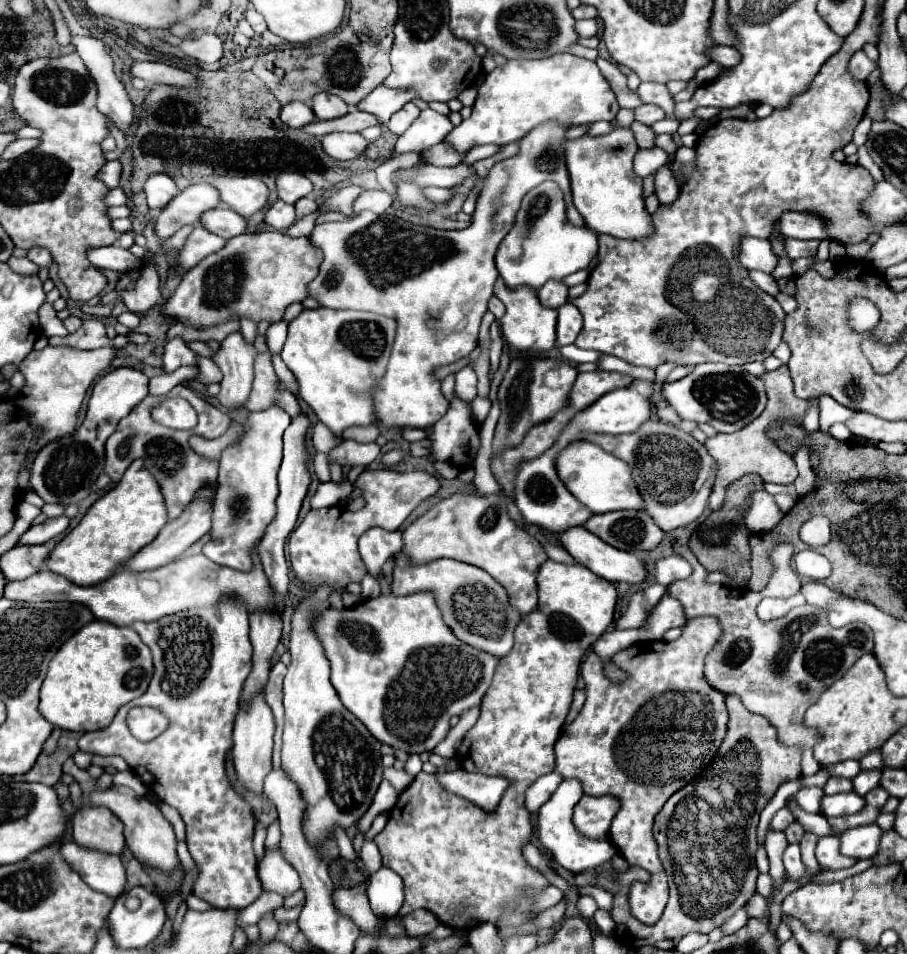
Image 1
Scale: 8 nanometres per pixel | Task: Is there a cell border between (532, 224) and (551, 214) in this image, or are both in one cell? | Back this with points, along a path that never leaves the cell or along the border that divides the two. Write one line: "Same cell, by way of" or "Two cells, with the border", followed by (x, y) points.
Same cell, by way of (543, 225)

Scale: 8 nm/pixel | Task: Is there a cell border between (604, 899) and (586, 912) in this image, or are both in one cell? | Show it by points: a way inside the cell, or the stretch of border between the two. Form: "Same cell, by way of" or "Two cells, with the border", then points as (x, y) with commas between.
Two cells, with the border (580, 896), (586, 894), (587, 896), (592, 897), (592, 899), (594, 899), (594, 901), (596, 901), (596, 903), (599, 905), (599, 908)

